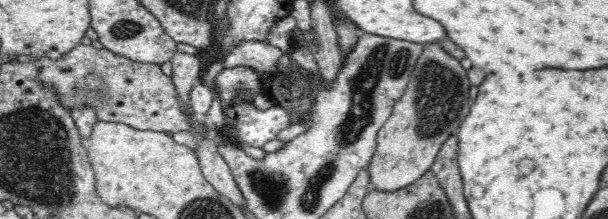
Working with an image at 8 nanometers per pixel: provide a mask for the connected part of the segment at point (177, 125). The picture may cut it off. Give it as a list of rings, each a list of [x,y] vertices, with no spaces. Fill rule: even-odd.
[[[79,43],[60,58],[46,62],[36,78],[71,115],[83,108],[93,108],[98,115],[97,122],[125,123],[137,130],[170,134],[189,131],[172,76],[163,74],[159,65],[135,63],[108,49]]]

